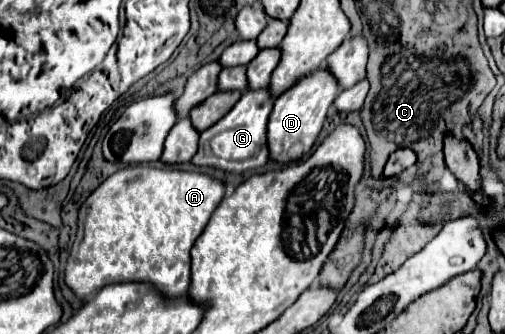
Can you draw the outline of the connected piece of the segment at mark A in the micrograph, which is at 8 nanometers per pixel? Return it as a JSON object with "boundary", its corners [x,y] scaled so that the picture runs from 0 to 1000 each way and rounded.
{"boundary":[[[246,500],[218,524],[158,620],[154,692],[135,763],[127,841],[147,883],[170,901],[222,847],[297,847],[329,889],[360,889],[376,853],[376,746],[412,674],[444,590],[444,548],[404,518],[368,518],[297,500]]]}

